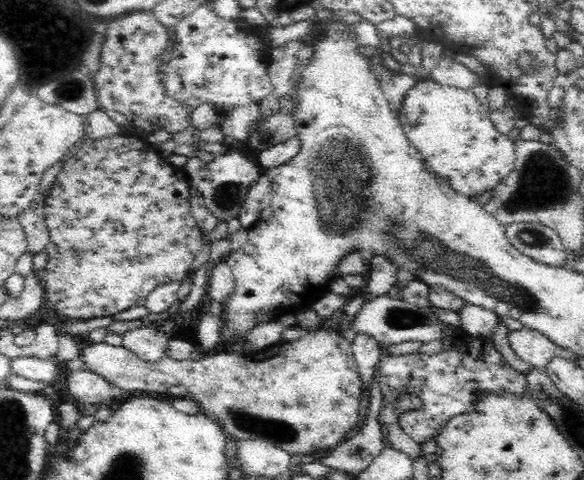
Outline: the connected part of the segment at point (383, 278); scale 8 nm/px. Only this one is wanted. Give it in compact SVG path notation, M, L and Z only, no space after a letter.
M375 256L370 258L369 273L365 277L364 284L367 285L367 294L365 303L371 301L373 297L387 295L397 282L401 273L401 268L391 264L387 256Z

